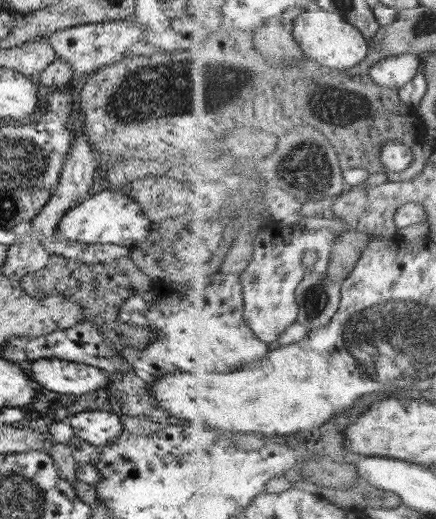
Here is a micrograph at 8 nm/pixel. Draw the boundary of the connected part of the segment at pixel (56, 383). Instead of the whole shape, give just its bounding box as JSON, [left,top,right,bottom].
[26,358,107,395]

